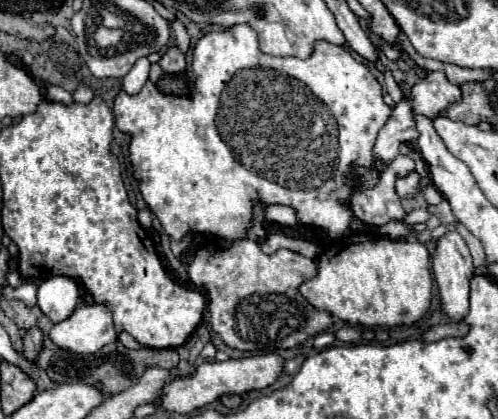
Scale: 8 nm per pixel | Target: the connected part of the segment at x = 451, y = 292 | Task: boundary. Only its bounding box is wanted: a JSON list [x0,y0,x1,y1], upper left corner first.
[432,230,474,322]

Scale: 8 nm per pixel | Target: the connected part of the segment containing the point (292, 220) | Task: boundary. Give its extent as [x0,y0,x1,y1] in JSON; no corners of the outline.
[264,204,298,226]

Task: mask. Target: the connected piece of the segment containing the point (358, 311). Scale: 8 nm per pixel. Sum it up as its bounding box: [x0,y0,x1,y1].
[300,233,432,326]

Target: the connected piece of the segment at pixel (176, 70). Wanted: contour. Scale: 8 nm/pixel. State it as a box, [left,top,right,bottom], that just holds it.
[160,46,186,76]

